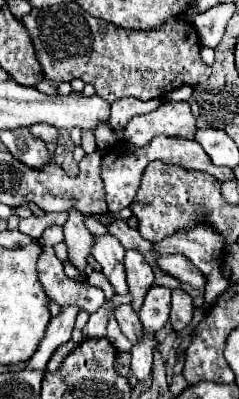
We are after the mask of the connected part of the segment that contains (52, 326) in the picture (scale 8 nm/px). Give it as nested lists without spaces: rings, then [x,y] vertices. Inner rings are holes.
[[[64,305],[60,309],[60,315],[50,319],[50,323],[46,327],[46,335],[44,335],[38,351],[28,361],[28,369],[42,369],[42,371],[46,369],[46,363],[52,357],[52,353],[56,351],[56,347],[60,347],[62,343],[66,343],[70,339],[78,313],[80,313],[80,309],[76,309],[76,305]]]

